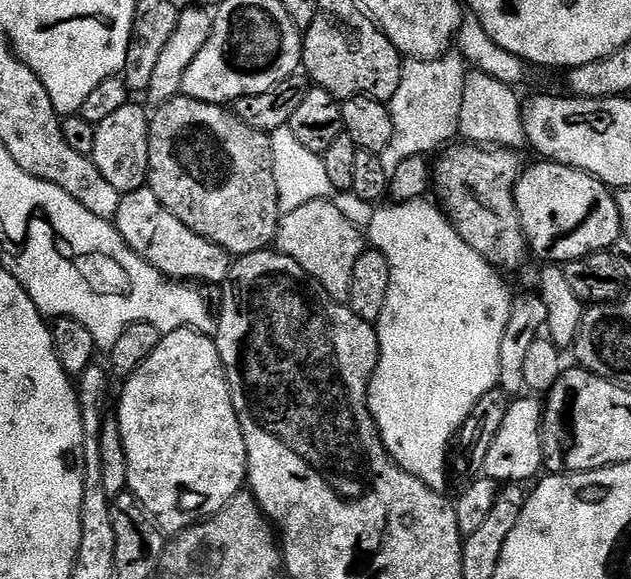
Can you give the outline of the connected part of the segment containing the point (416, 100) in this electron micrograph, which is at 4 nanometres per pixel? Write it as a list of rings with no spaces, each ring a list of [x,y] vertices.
[[[474,16],[464,17],[457,35],[457,50],[458,46],[464,59],[456,52],[448,52],[434,60],[407,58],[404,61],[401,84],[397,84],[397,92],[389,103],[395,135],[393,140],[389,140],[389,148],[385,148],[381,155],[388,176],[397,171],[403,160],[431,156],[434,150],[442,151],[456,141],[469,67],[514,88],[519,86],[518,82],[529,71],[528,63],[513,56],[513,52],[505,52],[505,48],[491,39],[489,32],[485,32],[479,19]]]

